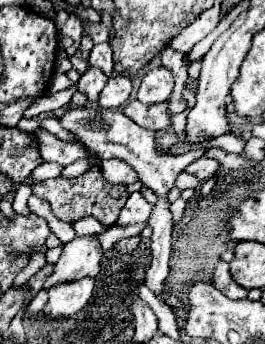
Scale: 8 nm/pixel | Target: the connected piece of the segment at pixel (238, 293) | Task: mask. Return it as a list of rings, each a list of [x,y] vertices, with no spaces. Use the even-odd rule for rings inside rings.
[[[222,259],[216,263],[214,267],[214,273],[212,273],[212,283],[216,289],[220,289],[226,297],[230,299],[246,299],[248,295],[248,289],[244,289],[242,285],[238,285],[232,275],[230,275],[230,269],[228,269],[228,263],[224,263]]]

